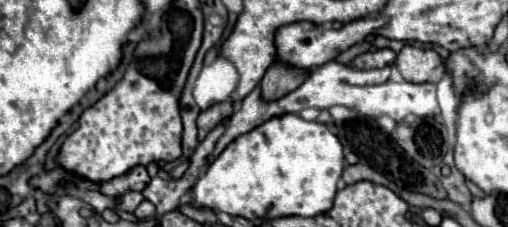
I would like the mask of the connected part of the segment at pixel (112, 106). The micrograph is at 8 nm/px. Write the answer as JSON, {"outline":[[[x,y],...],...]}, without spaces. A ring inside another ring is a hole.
{"outline":[[[134,61],[128,66],[123,80],[109,94],[105,94],[95,106],[83,112],[83,116],[79,118],[79,128],[71,136],[67,136],[59,152],[59,164],[65,170],[71,170],[91,182],[105,182],[129,172],[137,164],[147,166],[159,160],[173,162],[181,158],[183,124],[179,116],[179,94],[175,94],[173,90],[163,90],[153,78],[143,76],[137,63],[139,62]]]}

